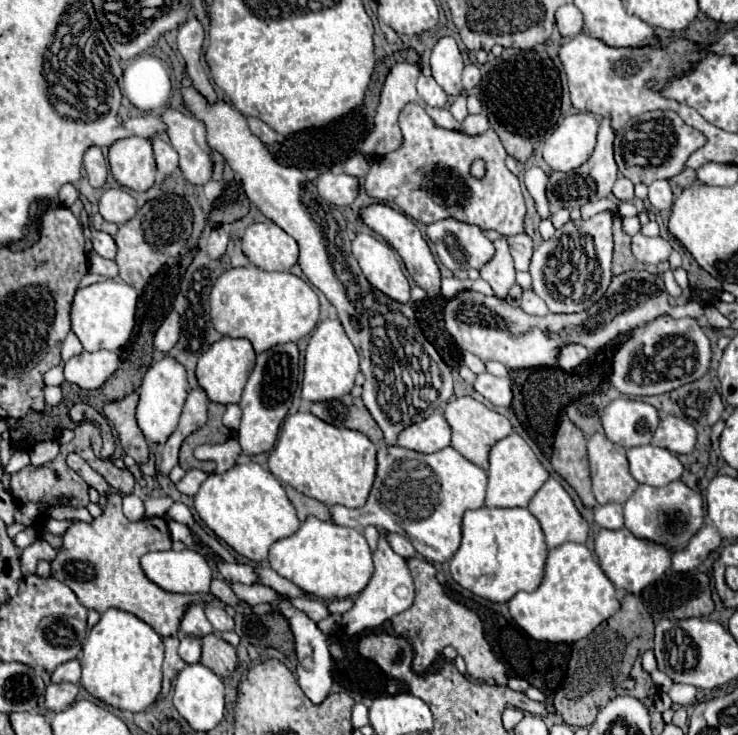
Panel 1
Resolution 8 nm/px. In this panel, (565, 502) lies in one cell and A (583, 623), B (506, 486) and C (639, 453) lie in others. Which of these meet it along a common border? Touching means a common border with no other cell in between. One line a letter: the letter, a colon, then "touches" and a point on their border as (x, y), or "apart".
A: touches (567, 542)
B: touches (538, 489)
C: apart

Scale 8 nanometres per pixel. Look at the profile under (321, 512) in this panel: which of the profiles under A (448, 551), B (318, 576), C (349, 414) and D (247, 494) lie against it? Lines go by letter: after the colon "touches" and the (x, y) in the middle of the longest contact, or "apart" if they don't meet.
A: touches (329, 513)
B: touches (315, 517)
C: apart
D: touches (291, 503)

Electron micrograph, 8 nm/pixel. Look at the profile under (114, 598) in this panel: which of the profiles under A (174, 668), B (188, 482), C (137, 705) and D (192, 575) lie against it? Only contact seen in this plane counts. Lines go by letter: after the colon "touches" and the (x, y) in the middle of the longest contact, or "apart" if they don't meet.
A: touches (170, 635)
B: apart
C: touches (136, 617)
D: touches (156, 583)

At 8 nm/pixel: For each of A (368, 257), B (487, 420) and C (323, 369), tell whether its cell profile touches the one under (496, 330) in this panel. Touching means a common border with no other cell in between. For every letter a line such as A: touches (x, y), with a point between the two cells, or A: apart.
A: apart
B: apart
C: apart

